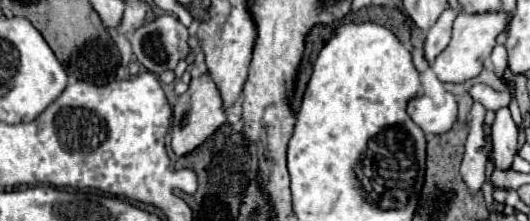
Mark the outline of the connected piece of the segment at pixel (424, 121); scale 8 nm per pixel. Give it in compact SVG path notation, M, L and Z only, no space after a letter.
M446 93L440 105L436 105L428 95L416 97L408 103L408 115L416 125L422 127L426 135L448 133L456 123L456 113L458 113L458 107L452 93Z

